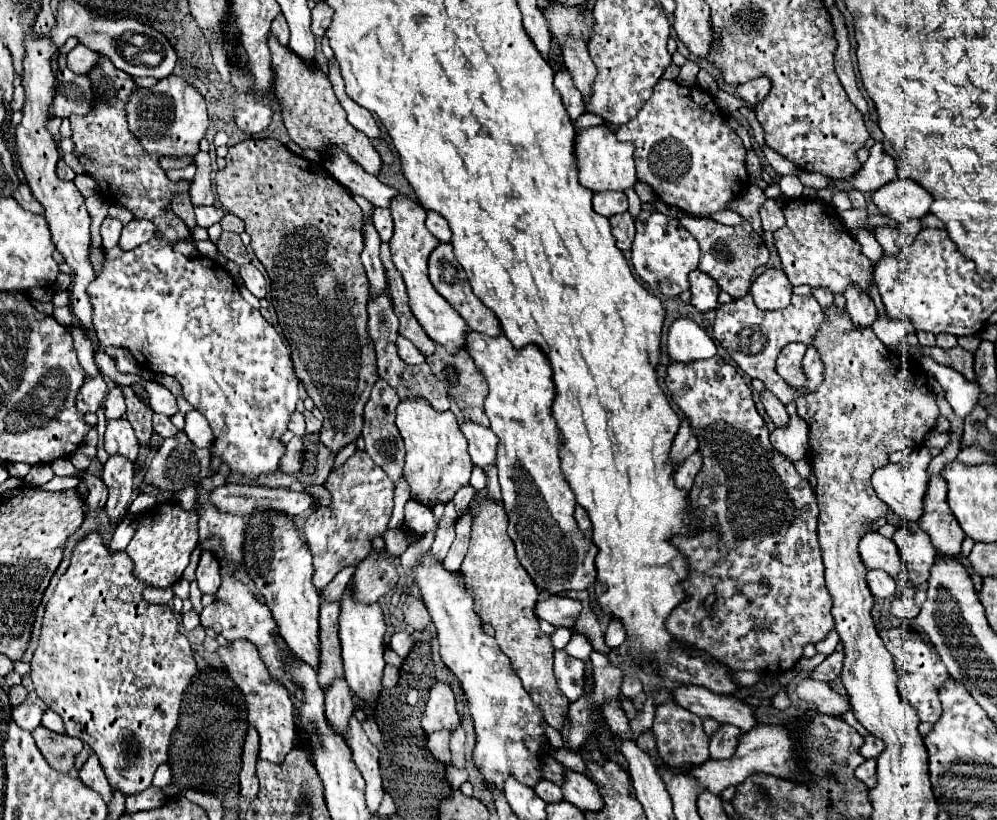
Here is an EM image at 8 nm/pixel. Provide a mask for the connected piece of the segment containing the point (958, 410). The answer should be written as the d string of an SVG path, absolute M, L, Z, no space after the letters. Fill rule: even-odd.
M929 356L921 358L921 366L923 366L925 372L931 372L937 378L937 382L941 384L941 388L945 392L945 398L951 404L957 418L965 418L975 408L977 398L979 398L977 384L967 382L963 378L963 374L957 374L949 366L939 366Z

